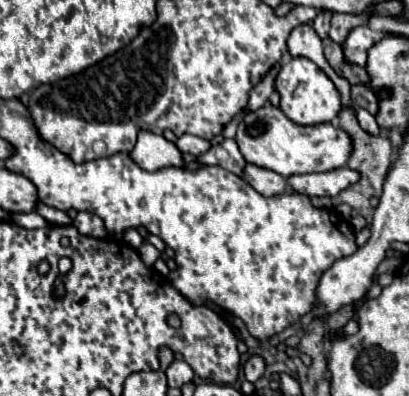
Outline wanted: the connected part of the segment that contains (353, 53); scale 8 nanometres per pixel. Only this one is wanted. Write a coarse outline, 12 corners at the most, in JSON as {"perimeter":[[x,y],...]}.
{"perimeter":[[356,27],[344,41],[350,63],[364,67],[366,51],[386,37],[368,27]]}

